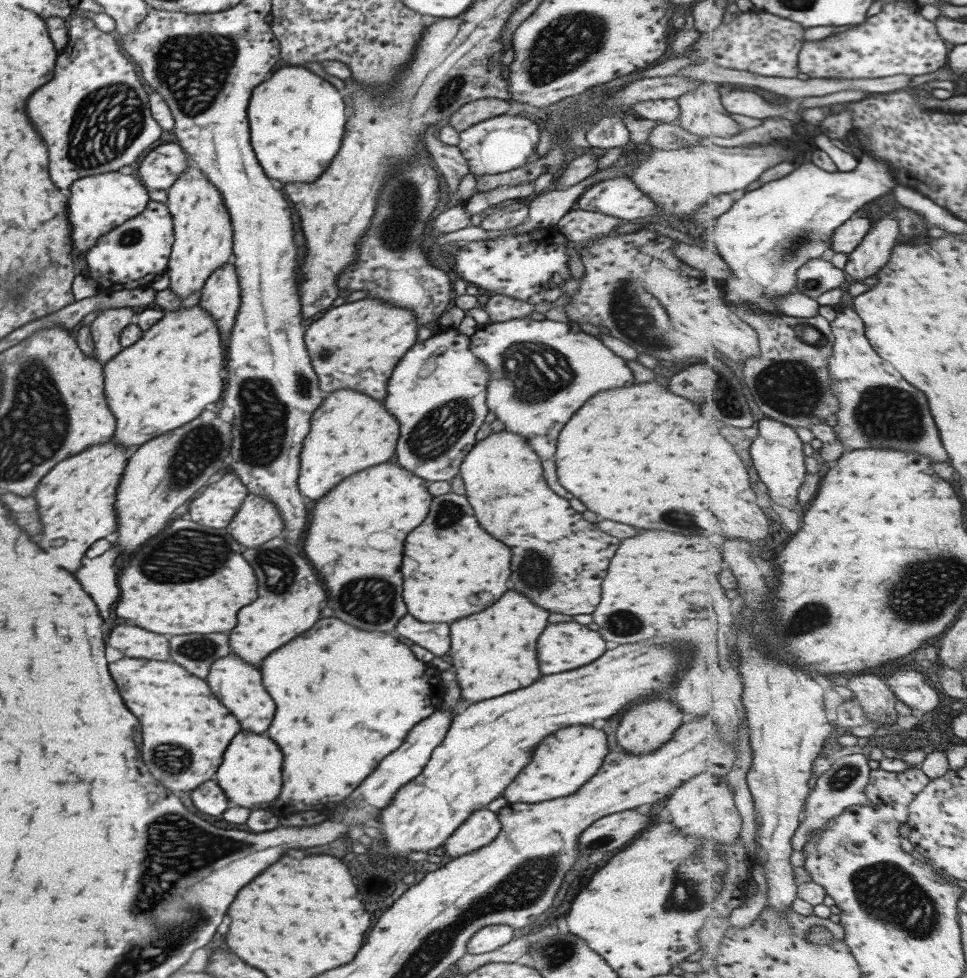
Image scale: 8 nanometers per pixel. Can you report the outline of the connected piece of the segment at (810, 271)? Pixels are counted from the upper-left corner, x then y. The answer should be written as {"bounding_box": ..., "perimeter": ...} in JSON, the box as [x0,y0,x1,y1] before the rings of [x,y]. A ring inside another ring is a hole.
{"bounding_box":[796,260,847,298],"perimeter":[[[813,260],[800,269],[796,291],[800,291],[811,298],[819,298],[825,292],[843,286],[847,280],[844,270],[839,270],[827,260]]]}

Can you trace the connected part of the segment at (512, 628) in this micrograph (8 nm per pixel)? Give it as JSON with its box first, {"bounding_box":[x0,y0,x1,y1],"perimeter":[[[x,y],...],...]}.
{"bounding_box":[448,592,548,704],"perimeter":[[[505,592],[501,598],[497,598],[489,608],[481,610],[481,614],[473,614],[467,618],[461,618],[453,622],[449,627],[450,649],[448,650],[455,681],[459,690],[459,697],[469,704],[481,702],[489,698],[496,698],[513,692],[519,688],[529,686],[539,678],[537,660],[535,660],[535,642],[543,628],[548,623],[548,612],[541,606],[531,604],[527,598],[523,598],[517,592]]]}

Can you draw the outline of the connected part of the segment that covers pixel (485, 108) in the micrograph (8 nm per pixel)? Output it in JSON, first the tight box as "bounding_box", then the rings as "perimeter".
{"bounding_box":[448,98,509,132],"perimeter":[[[482,98],[466,102],[449,115],[448,125],[461,132],[478,122],[505,114],[509,101],[498,98]]]}

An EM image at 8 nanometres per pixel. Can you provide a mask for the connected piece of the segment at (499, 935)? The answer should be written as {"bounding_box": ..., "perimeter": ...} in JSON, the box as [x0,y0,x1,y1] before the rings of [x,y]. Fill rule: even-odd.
{"bounding_box":[466,924,513,955],"perimeter":[[[505,924],[484,926],[477,930],[467,941],[466,954],[479,955],[489,953],[504,944],[507,944],[513,936],[513,928]]]}

